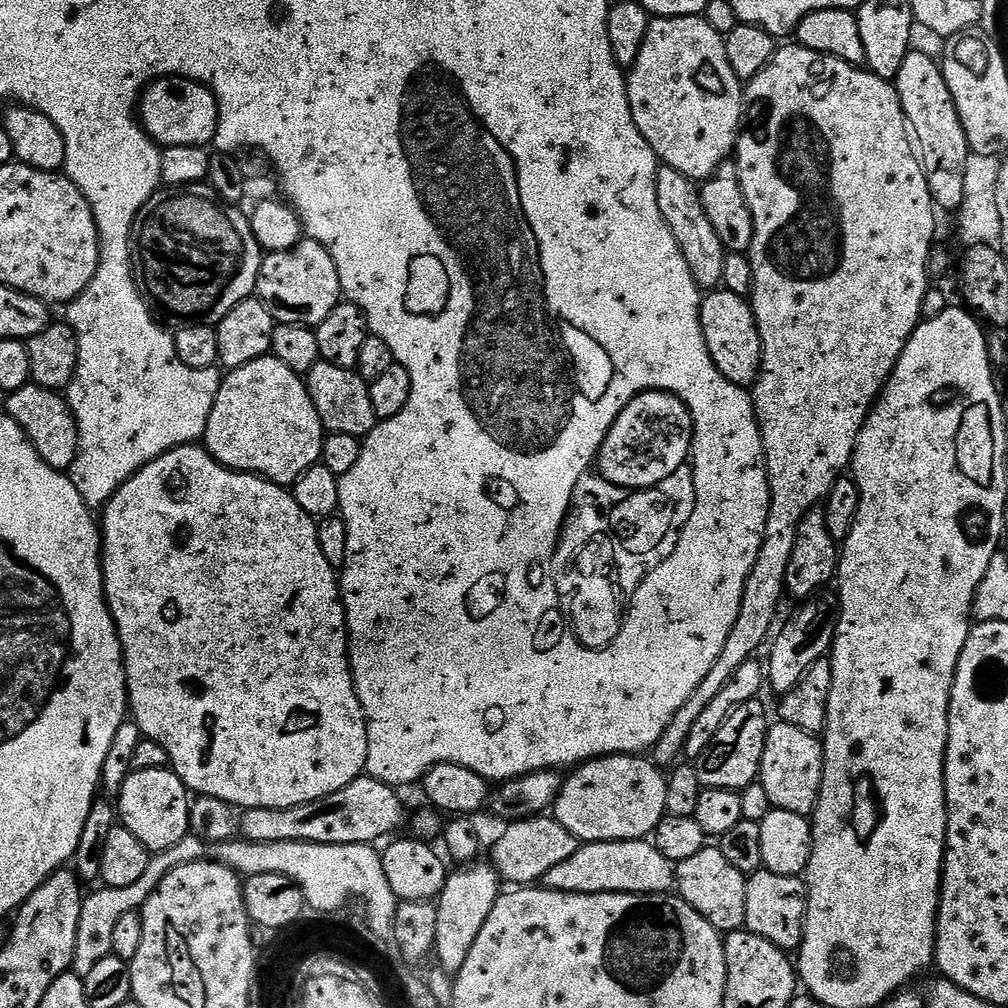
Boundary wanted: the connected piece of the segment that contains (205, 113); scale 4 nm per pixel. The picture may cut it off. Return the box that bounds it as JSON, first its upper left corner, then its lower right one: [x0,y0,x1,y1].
[138,76,220,148]

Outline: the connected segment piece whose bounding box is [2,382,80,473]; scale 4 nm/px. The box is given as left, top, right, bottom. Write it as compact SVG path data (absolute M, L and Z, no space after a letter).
M30 382L22 386L22 390L7 393L5 400L8 401L2 404L3 411L7 412L10 418L14 418L18 426L22 426L34 450L38 450L38 454L51 468L67 473L74 458L78 458L80 449L78 426L67 399L60 392L51 392L48 388Z

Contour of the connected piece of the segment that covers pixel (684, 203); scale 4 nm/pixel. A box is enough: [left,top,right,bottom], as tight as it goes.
[656,166,726,290]

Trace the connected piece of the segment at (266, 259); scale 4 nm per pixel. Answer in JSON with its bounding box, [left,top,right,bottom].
[255,238,342,329]

